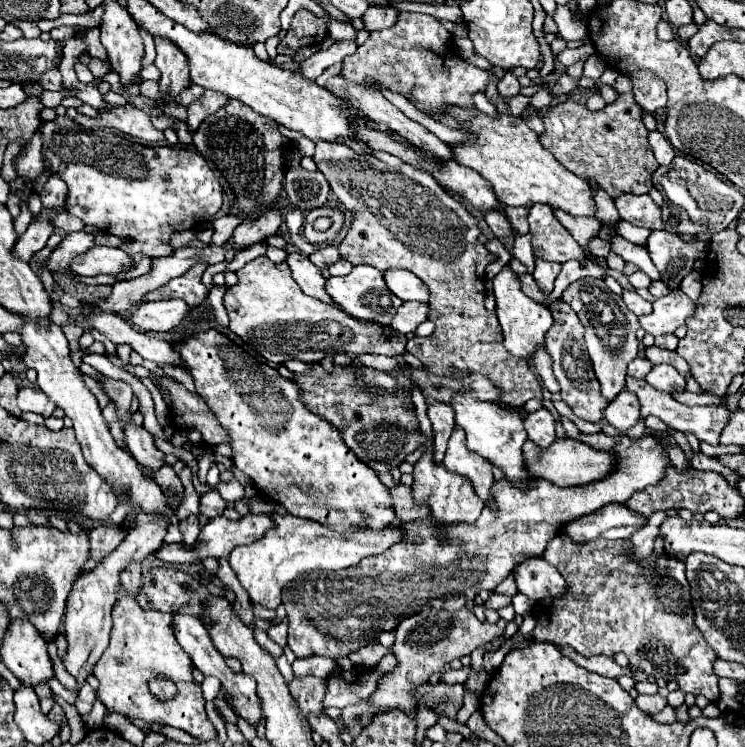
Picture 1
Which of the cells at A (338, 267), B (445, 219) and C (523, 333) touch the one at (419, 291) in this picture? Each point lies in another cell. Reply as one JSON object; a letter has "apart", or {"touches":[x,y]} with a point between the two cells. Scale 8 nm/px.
{"A":"apart","B":{"touches":[415,275]},"C":"apart"}

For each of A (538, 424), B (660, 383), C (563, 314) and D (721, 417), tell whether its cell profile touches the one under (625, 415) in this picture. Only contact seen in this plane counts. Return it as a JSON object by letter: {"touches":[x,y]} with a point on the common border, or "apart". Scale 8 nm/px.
{"A":"apart","B":"apart","C":{"touches":[604,411]},"D":{"touches":[636,398]}}

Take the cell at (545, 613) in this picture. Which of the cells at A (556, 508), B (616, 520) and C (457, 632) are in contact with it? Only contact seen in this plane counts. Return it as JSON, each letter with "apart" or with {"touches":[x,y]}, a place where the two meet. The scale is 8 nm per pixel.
{"A":{"touches":[548,544]},"B":{"touches":[594,539]},"C":"apart"}

